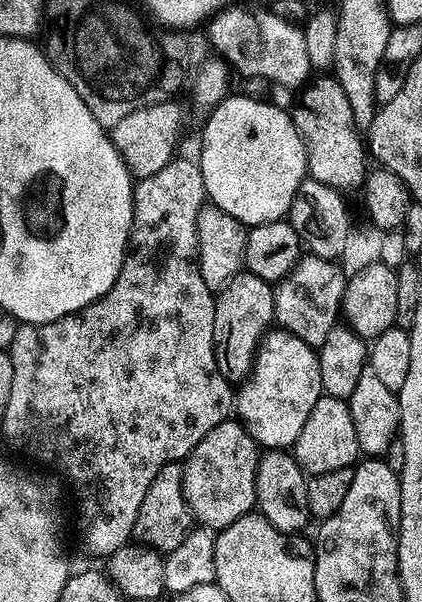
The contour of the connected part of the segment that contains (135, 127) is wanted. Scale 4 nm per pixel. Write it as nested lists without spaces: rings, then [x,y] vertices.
[[[176,99],[164,100],[162,104],[135,110],[135,114],[127,114],[127,118],[115,122],[111,130],[113,144],[129,167],[130,176],[137,180],[151,178],[151,174],[163,170],[163,166],[167,166],[178,155],[177,143],[180,142],[181,131],[185,128],[185,112],[177,103]]]

